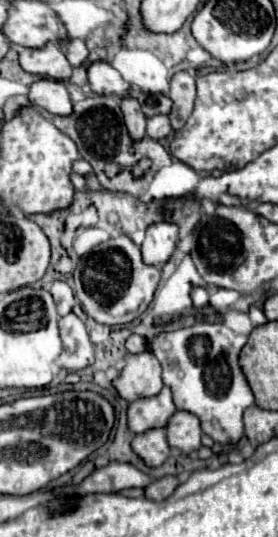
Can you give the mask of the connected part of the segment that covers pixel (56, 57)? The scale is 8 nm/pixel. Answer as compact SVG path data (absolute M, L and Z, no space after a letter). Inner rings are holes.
M48 42L44 48L22 48L20 66L42 78L68 80L72 76L72 66L60 52L58 42Z

